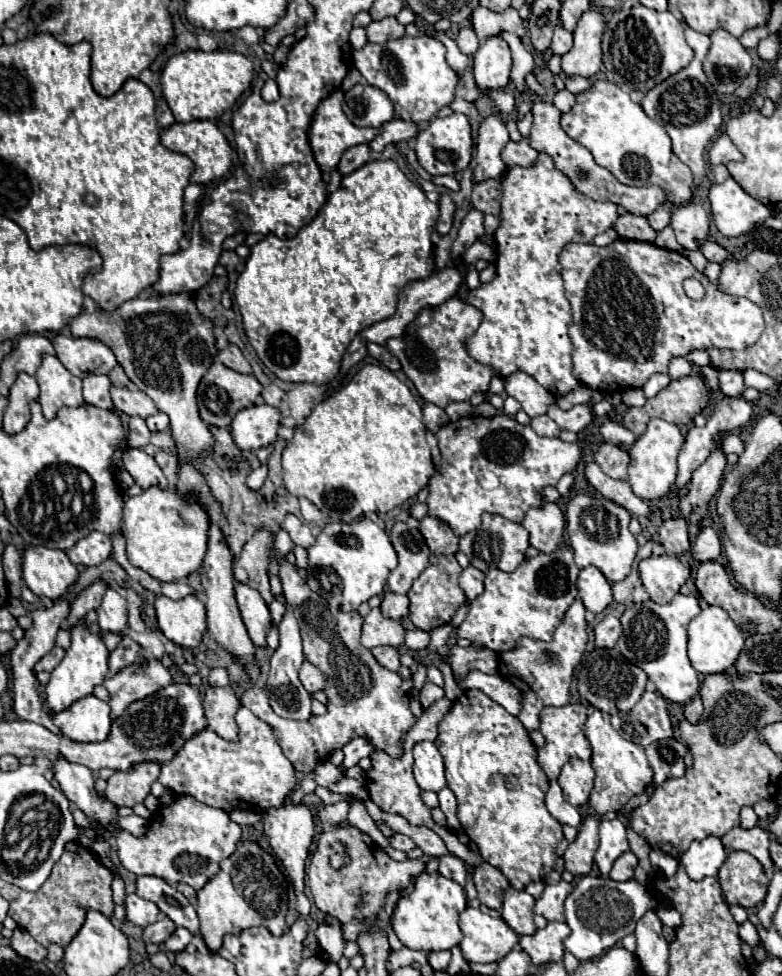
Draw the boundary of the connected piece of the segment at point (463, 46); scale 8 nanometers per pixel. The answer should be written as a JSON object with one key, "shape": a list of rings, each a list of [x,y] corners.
{"shape":[[[460,28],[460,32],[458,32],[458,36],[456,36],[456,44],[458,44],[458,48],[466,54],[466,56],[474,56],[474,52],[478,50],[478,46],[480,46],[480,40],[478,40],[478,36],[474,34],[474,30],[472,28]]]}

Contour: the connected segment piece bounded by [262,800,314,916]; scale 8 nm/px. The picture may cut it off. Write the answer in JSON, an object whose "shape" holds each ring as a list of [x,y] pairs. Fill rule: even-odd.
{"shape":[[[286,800],[280,808],[270,808],[262,812],[262,824],[264,824],[264,832],[270,838],[270,846],[276,852],[276,856],[282,860],[282,864],[286,866],[292,884],[296,888],[296,896],[298,896],[298,904],[296,910],[302,916],[308,916],[311,912],[311,902],[304,894],[304,864],[308,860],[308,848],[312,844],[314,838],[314,818],[312,812],[304,806],[304,804],[294,804],[290,800]]]}

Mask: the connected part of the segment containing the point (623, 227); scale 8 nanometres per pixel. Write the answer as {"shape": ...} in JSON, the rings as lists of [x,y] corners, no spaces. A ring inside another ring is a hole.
{"shape":[[[624,214],[620,216],[614,226],[612,226],[620,238],[628,238],[628,240],[642,240],[642,242],[654,242],[656,238],[656,230],[648,224],[648,220],[644,216],[636,216],[636,214]]]}

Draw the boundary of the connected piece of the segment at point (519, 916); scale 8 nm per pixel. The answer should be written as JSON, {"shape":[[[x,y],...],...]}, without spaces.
{"shape":[[[508,888],[504,892],[504,906],[502,906],[502,918],[514,928],[516,934],[534,934],[536,926],[532,922],[534,918],[534,898],[526,890]]]}

